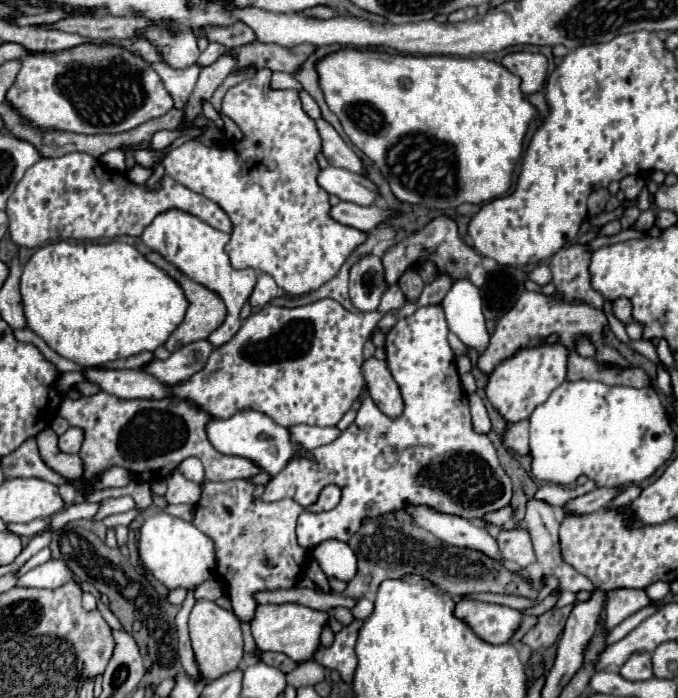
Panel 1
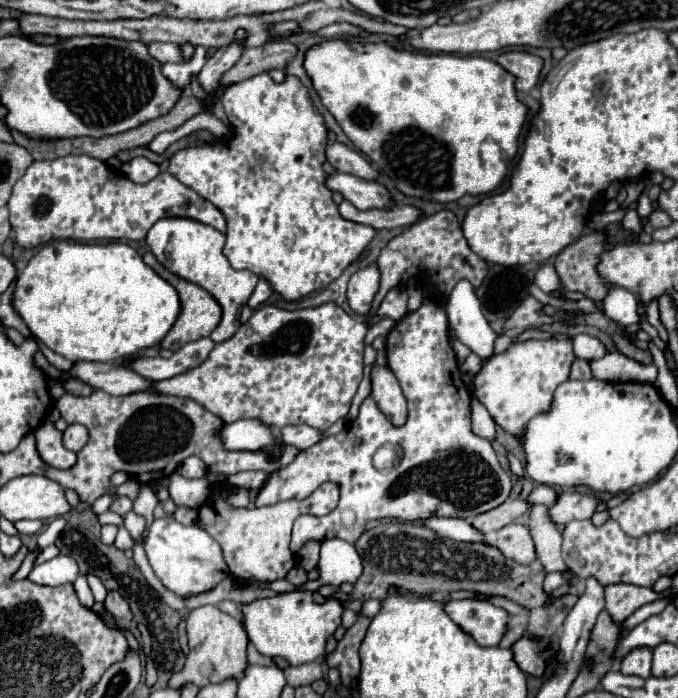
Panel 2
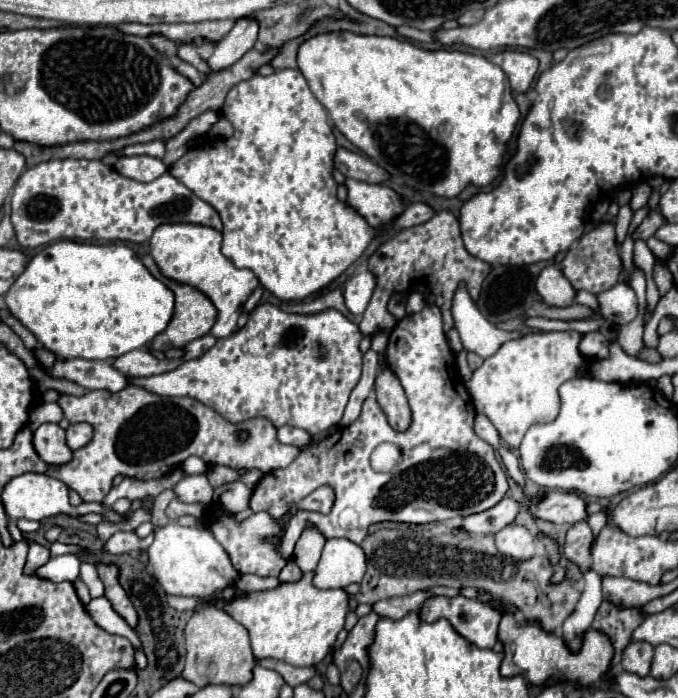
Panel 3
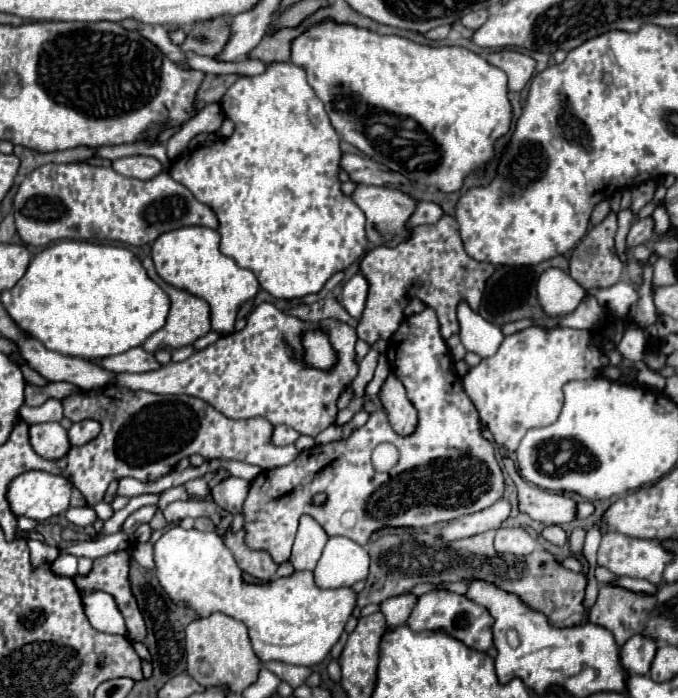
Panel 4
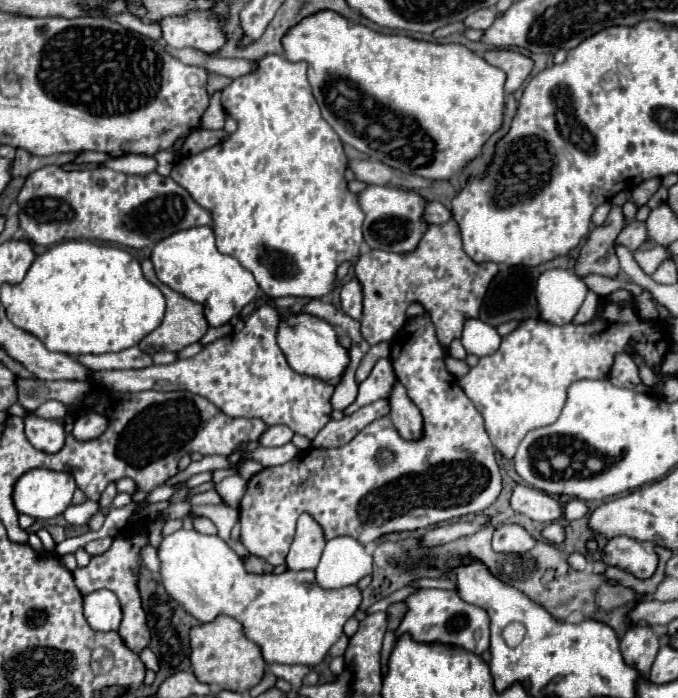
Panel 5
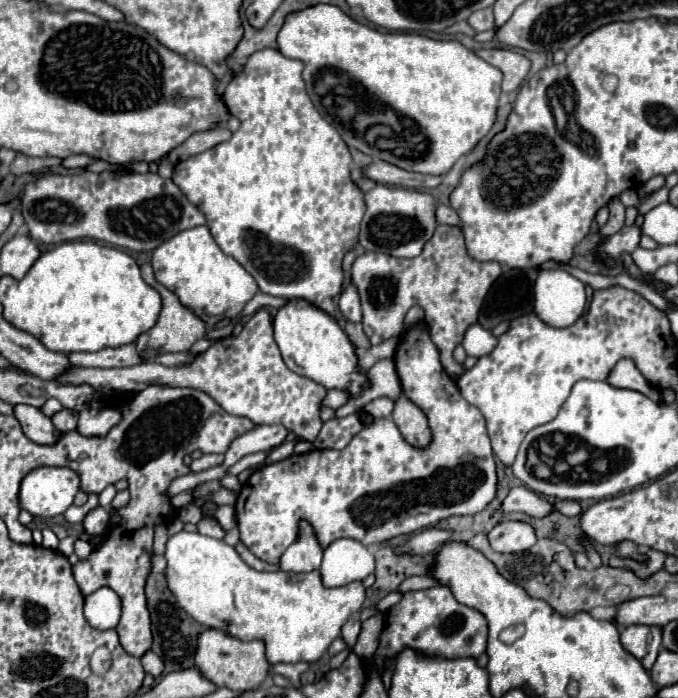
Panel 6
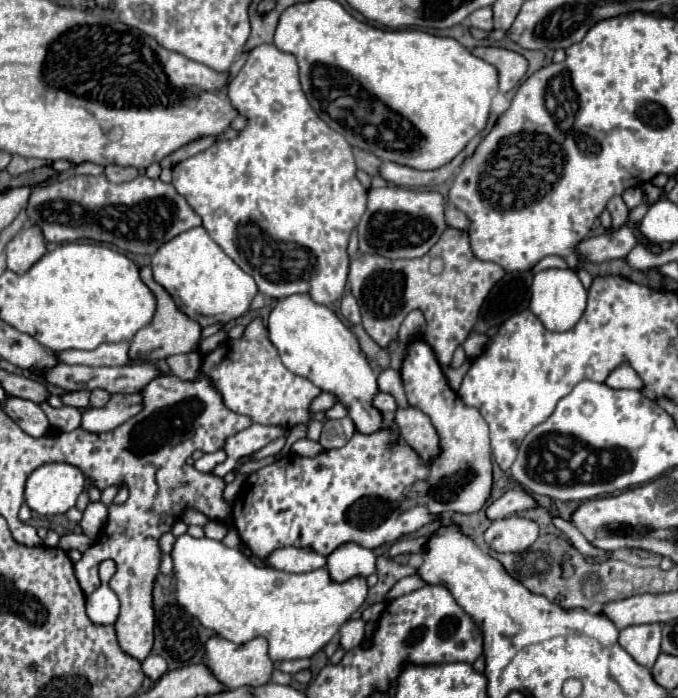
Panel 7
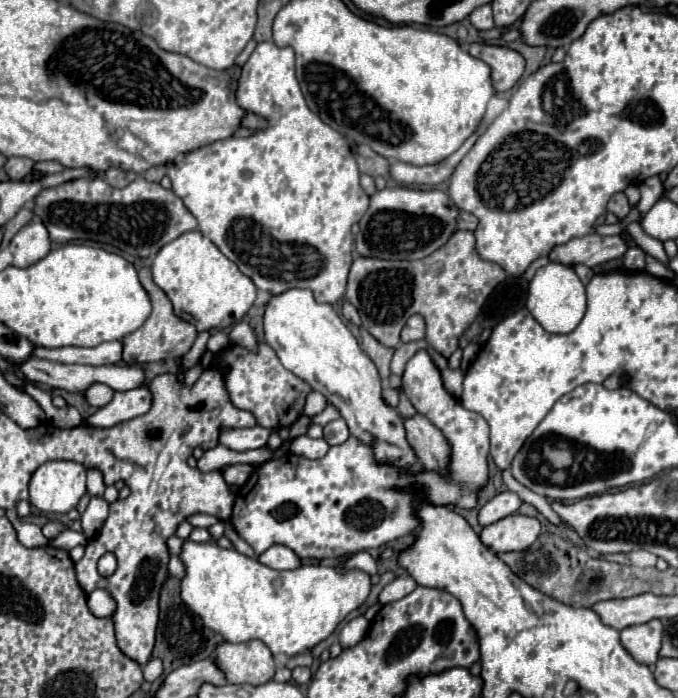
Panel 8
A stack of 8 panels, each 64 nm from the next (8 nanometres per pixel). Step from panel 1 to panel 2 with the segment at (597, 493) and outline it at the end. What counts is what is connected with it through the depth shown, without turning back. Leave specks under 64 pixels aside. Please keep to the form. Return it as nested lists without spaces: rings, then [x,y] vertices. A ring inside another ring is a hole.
[[[558,490],[556,502],[548,508],[548,516],[556,524],[568,524],[570,520],[586,520],[594,514],[598,498],[588,492],[564,492]]]

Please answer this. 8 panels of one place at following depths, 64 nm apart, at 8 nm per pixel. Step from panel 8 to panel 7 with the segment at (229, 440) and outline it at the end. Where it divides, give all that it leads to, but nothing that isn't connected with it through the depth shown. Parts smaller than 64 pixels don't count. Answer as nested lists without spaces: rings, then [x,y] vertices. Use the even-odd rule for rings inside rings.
[[[252,424],[250,428],[236,432],[224,444],[224,450],[228,454],[226,462],[222,462],[220,466],[216,466],[212,472],[216,476],[224,478],[224,474],[228,474],[230,470],[234,470],[238,466],[238,458],[250,456],[250,454],[258,452],[270,440],[280,438],[280,436],[284,436],[284,430],[282,428],[278,428],[278,426],[262,426],[262,424]]]

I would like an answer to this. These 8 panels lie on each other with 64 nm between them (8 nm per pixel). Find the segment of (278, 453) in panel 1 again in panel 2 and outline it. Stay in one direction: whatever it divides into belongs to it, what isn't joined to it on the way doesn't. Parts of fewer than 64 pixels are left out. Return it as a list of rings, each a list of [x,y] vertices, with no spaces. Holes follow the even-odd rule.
[[[238,420],[234,424],[224,424],[220,430],[224,448],[228,450],[258,450],[270,446],[276,454],[276,434],[270,426],[260,420]]]

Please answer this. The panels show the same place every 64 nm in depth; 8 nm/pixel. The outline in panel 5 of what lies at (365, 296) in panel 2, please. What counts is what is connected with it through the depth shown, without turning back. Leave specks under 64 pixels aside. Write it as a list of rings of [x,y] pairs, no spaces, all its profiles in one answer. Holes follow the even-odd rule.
[[[350,280],[342,286],[340,304],[342,304],[344,314],[348,314],[354,320],[360,320],[360,316],[362,316],[362,288],[360,288],[358,280]]]

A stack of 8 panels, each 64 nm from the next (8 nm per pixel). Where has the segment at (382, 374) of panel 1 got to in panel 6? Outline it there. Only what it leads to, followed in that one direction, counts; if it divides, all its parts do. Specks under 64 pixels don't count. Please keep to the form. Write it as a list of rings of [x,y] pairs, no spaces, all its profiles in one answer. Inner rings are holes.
[[[400,396],[396,400],[392,418],[394,418],[394,424],[398,426],[400,434],[404,436],[404,440],[408,444],[412,444],[414,448],[426,448],[426,446],[430,446],[432,432],[430,432],[430,426],[428,426],[428,418],[406,396]]]

